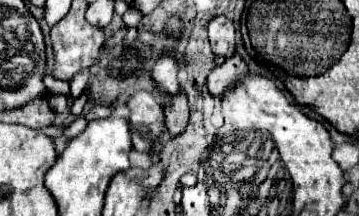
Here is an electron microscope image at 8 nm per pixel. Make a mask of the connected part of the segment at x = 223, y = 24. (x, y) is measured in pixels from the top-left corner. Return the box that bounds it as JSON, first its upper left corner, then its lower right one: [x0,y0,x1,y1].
[208,16,236,58]

